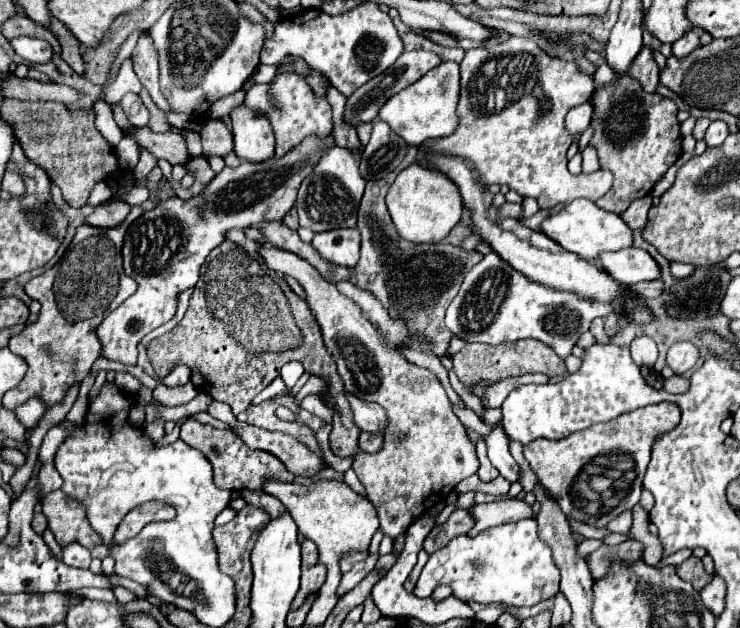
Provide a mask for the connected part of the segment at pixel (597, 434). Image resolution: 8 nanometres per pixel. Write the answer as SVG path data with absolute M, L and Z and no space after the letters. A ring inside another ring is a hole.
M656 403L624 413L610 423L592 425L590 429L572 433L560 441L532 441L524 447L524 457L540 483L560 503L566 517L574 517L592 527L606 527L608 521L638 503L652 447L658 435L664 435L678 425L678 419L680 409L676 403Z

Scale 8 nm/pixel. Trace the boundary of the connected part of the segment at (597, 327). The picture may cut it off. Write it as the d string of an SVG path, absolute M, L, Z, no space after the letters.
M594 319L592 321L592 325L590 325L590 333L594 335L594 339L598 341L598 343L608 343L608 335L604 333L604 319Z

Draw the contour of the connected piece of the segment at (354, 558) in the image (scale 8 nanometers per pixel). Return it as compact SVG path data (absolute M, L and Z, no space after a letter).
M354 552L354 553L346 553L340 559L340 569L342 573L346 573L352 569L355 563L364 560L367 557L367 552Z

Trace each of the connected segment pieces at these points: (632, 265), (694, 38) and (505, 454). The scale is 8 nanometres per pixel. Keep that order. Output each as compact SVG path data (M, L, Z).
M622 249L604 253L598 257L600 267L608 271L614 279L626 285L642 283L642 281L654 281L660 279L660 265L654 261L654 257L644 249Z
M688 31L682 39L678 39L674 45L672 45L672 51L676 57L686 57L690 55L696 47L700 47L700 37L696 31Z
M498 421L494 425L494 429L488 435L484 435L484 441L486 441L486 449L488 449L488 459L500 471L500 475L512 483L518 481L520 469L518 469L514 457L510 455L510 437L504 433L502 421Z

